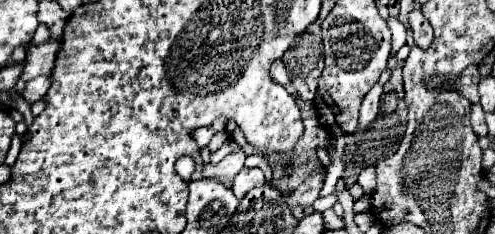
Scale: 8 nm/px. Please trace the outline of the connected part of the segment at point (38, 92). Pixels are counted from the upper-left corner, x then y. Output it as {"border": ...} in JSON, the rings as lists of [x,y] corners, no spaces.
{"border":[[[38,76],[38,78],[30,80],[30,82],[26,84],[26,92],[24,92],[24,100],[28,100],[30,104],[34,104],[34,102],[42,100],[42,98],[44,98],[44,94],[48,92],[50,84],[52,84],[50,76]]]}

